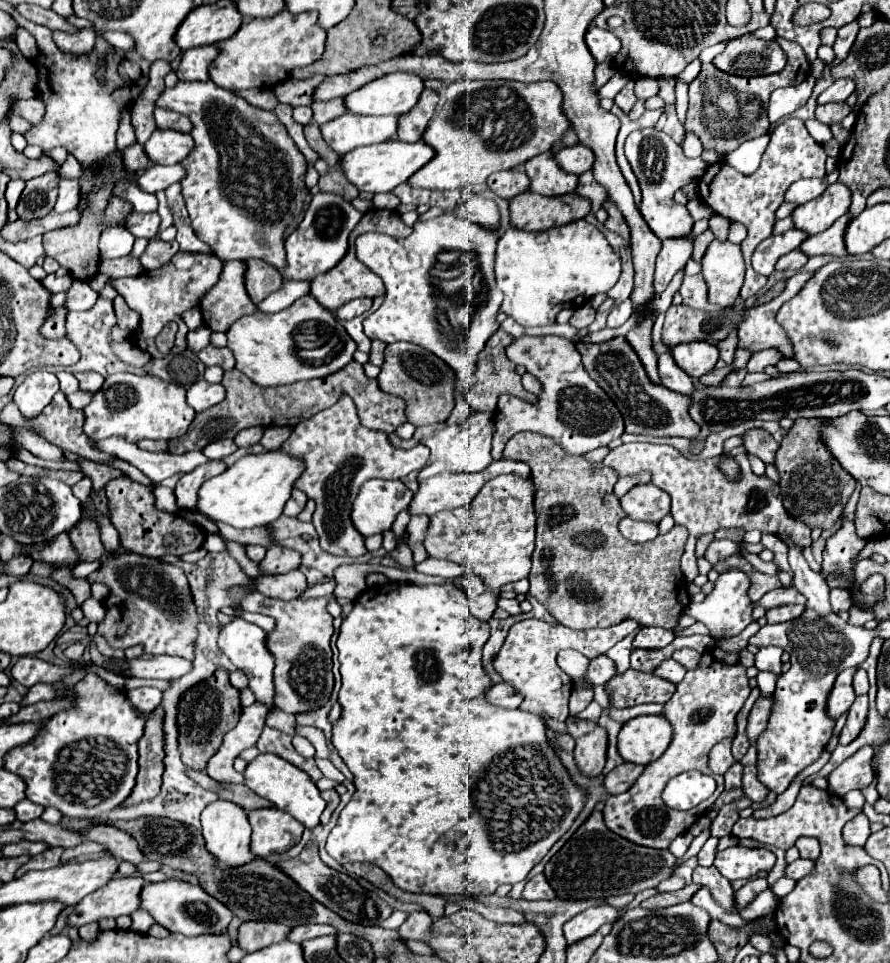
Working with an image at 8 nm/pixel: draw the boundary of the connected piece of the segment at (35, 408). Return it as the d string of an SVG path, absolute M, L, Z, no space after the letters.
M50 371L30 373L24 383L14 393L14 403L18 405L24 419L34 419L52 401L58 391L58 379Z

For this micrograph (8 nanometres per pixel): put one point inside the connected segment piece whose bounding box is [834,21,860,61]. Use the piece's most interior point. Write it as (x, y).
(847, 35)

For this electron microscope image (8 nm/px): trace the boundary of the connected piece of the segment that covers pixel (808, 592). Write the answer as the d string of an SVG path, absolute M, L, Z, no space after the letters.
M778 533L778 539L784 541L788 545L788 563L790 563L790 569L794 571L794 587L800 589L802 595L806 595L806 607L812 607L816 609L820 615L826 615L832 611L830 607L830 601L828 601L828 583L818 577L818 573L814 573L804 555L802 555L802 547L796 545L788 533Z

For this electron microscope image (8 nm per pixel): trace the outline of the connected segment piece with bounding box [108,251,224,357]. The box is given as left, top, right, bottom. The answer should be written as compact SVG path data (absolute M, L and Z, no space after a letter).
M178 251L170 263L166 263L160 269L146 271L144 275L138 277L128 277L128 279L108 279L108 285L112 285L118 295L124 297L130 309L138 311L142 317L140 331L130 337L132 343L136 343L142 351L150 353L152 357L162 357L156 349L156 335L164 329L166 323L176 321L178 323L178 333L176 333L176 343L170 349L170 355L178 355L186 349L186 333L188 327L180 319L180 313L186 309L192 309L198 305L198 299L220 279L222 273L222 259L214 253L188 253L188 251Z

